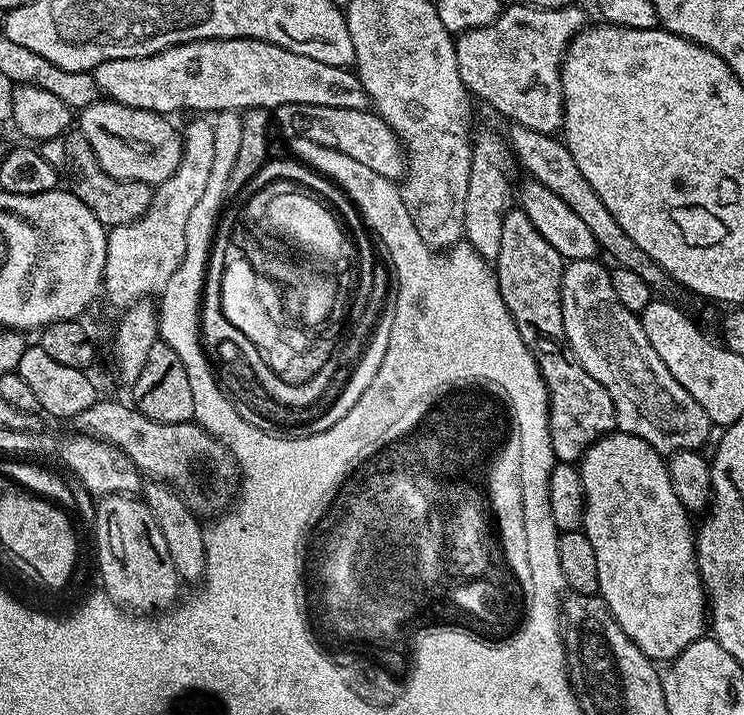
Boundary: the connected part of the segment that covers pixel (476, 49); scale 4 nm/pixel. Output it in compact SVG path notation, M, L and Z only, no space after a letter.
M520 2L513 8L505 7L493 24L459 33L455 37L458 74L477 101L485 100L494 111L501 112L508 122L521 124L535 132L559 133L564 122L560 64L564 61L564 53L567 52L569 44L585 27L584 12L575 6L529 8L527 3Z

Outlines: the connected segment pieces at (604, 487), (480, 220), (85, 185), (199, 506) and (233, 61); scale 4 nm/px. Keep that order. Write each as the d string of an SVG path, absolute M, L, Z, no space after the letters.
M616 430L607 436L603 436L600 440L595 440L584 452L584 455L580 457L578 467L582 480L582 490L584 491L582 531L586 538L590 540L591 545L594 546L595 561L598 566L598 594L606 602L606 606L611 610L618 626L622 626L622 630L628 635L630 642L634 642L634 646L638 646L638 650L642 650L642 654L646 654L654 662L661 662L660 660L671 662L675 660L678 654L682 654L682 650L686 650L686 646L690 646L695 640L701 639L705 635L710 613L706 603L704 583L700 580L700 571L696 565L694 524L688 521L690 519L688 509L680 501L678 494L674 494L674 486L670 482L665 457L642 438L632 436L629 432Z
M484 132L475 137L472 145L472 169L470 190L466 194L466 218L464 219L464 240L483 260L494 262L498 250L502 250L502 222L504 214L514 204L512 188L511 147L496 132Z
M72 130L64 136L66 142L66 162L68 163L66 175L68 175L67 191L73 192L83 204L98 218L98 222L109 229L122 226L126 222L134 222L146 214L146 210L152 204L153 185L146 182L134 182L133 180L119 180L106 170L94 158L90 150L90 142L78 130Z
M97 399L90 410L82 410L74 418L75 431L85 436L96 436L100 440L110 442L118 446L134 462L134 466L145 477L151 478L156 482L163 482L173 488L176 493L187 502L190 511L195 512L201 518L212 518L225 511L233 503L234 497L238 492L238 465L235 456L230 449L211 436L203 426L189 422L187 424L163 424L154 422L146 418L135 406L128 408L124 404L119 404L116 400Z
M234 38L233 40L195 40L185 44L175 44L166 50L162 50L153 56L142 58L114 58L110 62L102 62L97 68L92 69L92 77L96 79L96 87L107 99L122 106L130 106L138 110L150 110L161 114L173 114L172 112L184 112L187 108L193 108L196 114L219 114L221 112L239 113L243 110L275 110L283 104L313 104L314 106L334 106L338 110L362 110L368 108L370 101L364 92L360 77L355 71L339 68L338 66L326 66L326 62L318 62L314 58L306 58L306 54L294 54L294 50L286 50L282 46L274 46L265 40L251 40L250 38Z

